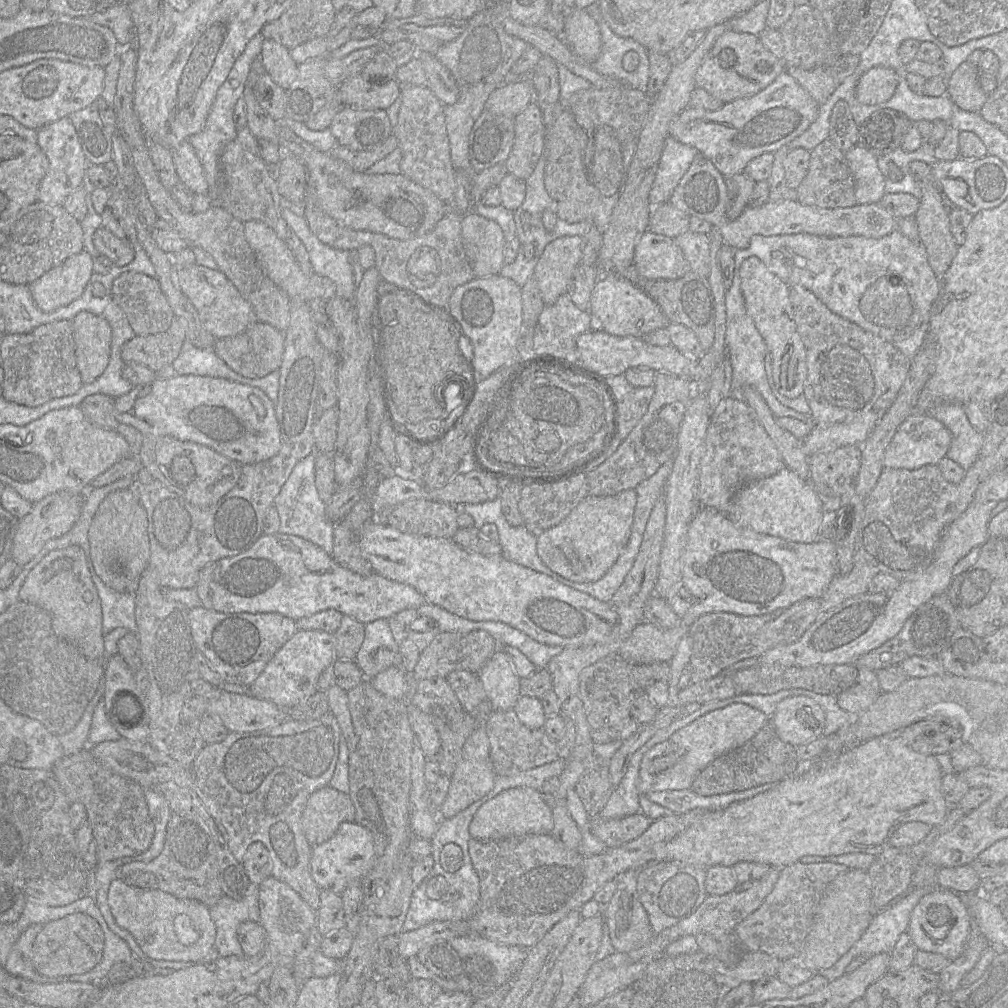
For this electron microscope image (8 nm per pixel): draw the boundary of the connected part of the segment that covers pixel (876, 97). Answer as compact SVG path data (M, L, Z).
M873 67L860 77L855 88L856 99L864 105L884 103L894 95L898 82L898 75L893 69Z

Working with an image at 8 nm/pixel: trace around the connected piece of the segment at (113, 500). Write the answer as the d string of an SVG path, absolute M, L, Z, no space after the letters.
M129 489L109 493L100 503L88 531L90 562L95 573L106 584L108 569L121 569L129 581L137 581L148 567L150 542L148 516L140 500Z

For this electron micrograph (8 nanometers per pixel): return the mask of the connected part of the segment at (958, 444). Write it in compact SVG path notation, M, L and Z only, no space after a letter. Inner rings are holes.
M957 402L937 403L927 414L943 423L951 433L952 440L946 457L968 470L980 453L983 434L970 424L964 405Z

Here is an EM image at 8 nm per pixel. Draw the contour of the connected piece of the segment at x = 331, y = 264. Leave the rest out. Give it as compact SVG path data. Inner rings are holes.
M286 203L282 206L281 215L306 248L314 273L333 281L336 285L336 296L353 304L358 286L354 281L353 268L350 262L351 251L335 249L321 242L310 230L304 216L296 214Z

